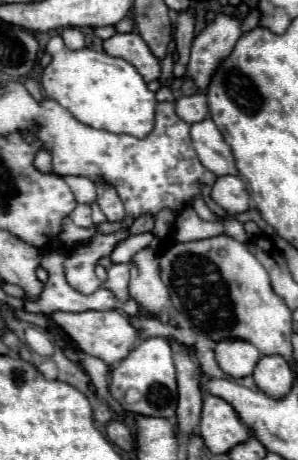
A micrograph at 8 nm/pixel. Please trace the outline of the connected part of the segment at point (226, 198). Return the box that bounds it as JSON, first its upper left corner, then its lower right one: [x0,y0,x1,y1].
[211,175,251,215]

